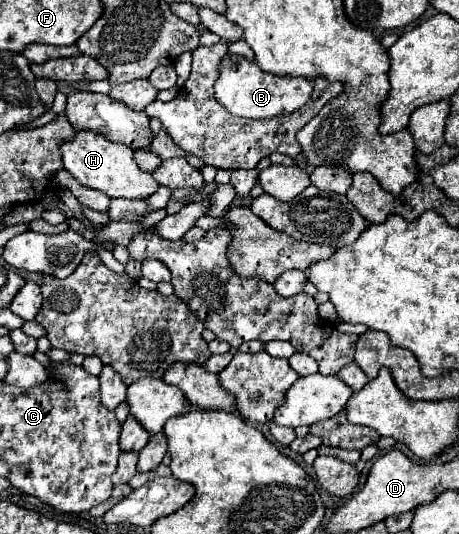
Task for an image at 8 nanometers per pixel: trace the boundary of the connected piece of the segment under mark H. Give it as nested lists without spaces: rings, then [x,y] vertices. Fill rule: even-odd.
[[[75,132],[71,142],[61,144],[63,166],[65,170],[85,188],[99,190],[109,198],[127,198],[127,200],[145,200],[159,190],[155,178],[149,172],[143,172],[133,160],[133,150],[125,144],[115,144],[97,132]]]

